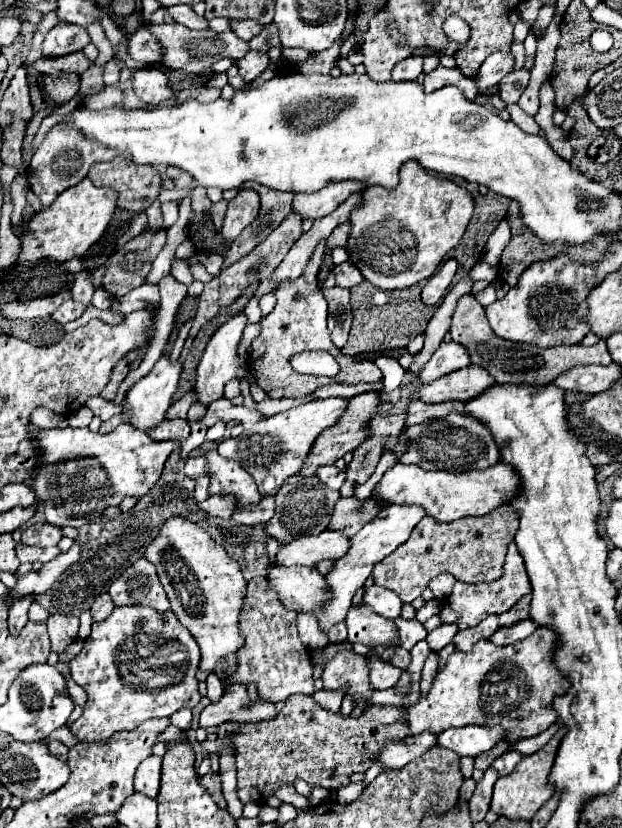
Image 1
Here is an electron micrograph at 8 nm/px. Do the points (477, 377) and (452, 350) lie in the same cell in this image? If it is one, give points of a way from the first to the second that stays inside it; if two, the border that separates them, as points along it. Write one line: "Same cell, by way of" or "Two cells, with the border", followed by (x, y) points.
Two cells, with the border (422, 383), (434, 382), (441, 378), (441, 376), (461, 368), (466, 368), (472, 363)

